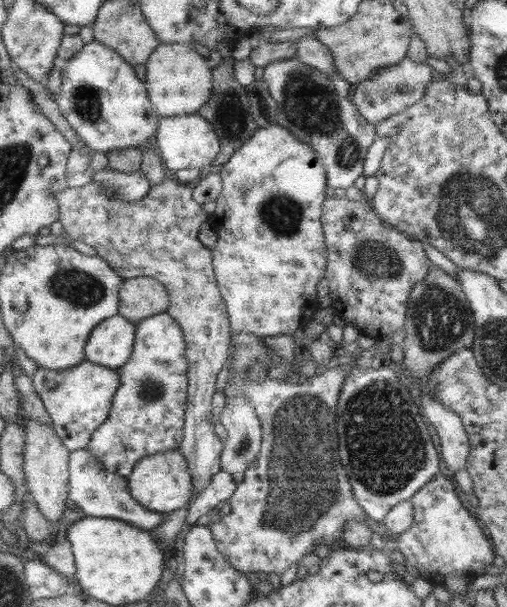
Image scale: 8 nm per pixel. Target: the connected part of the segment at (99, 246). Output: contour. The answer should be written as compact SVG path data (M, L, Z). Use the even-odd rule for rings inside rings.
M165 179L161 184L153 185L141 202L117 202L111 198L110 192L97 181L81 188L67 187L57 195L60 203L60 222L68 233L70 241L80 240L90 245L96 254L104 258L125 280L137 277L153 277L164 283L169 291L171 305L167 312L177 319L184 330L188 361L188 379L190 382L188 407L185 415L184 441L181 449L188 458L190 473L194 478L196 494L199 496L206 486L210 485L213 475L222 472L221 457L224 442L215 434L213 420L213 394L217 386L217 376L227 364L229 345L232 341L232 323L228 304L221 294L214 266L213 251L201 244L199 230L201 224L208 220L203 206L193 200L193 185L179 180Z

